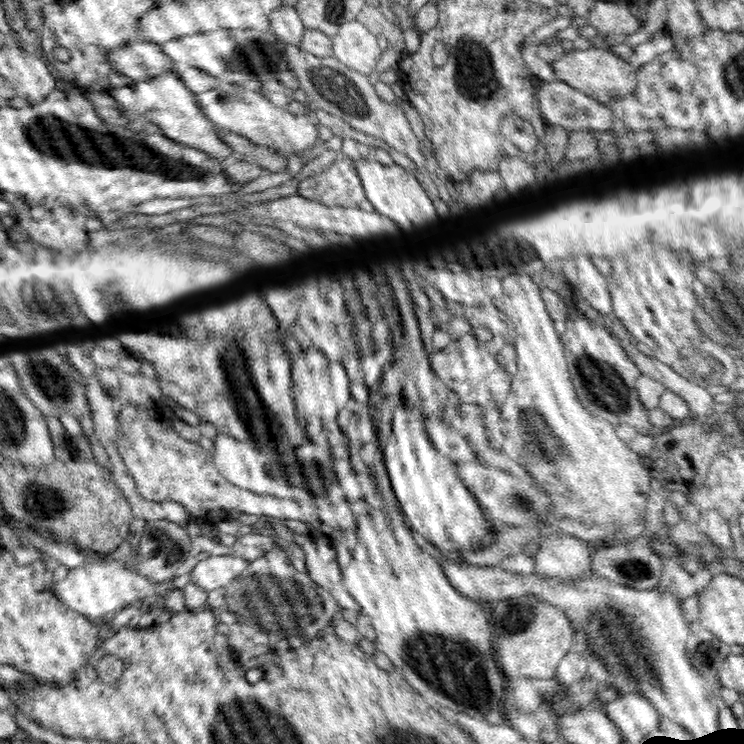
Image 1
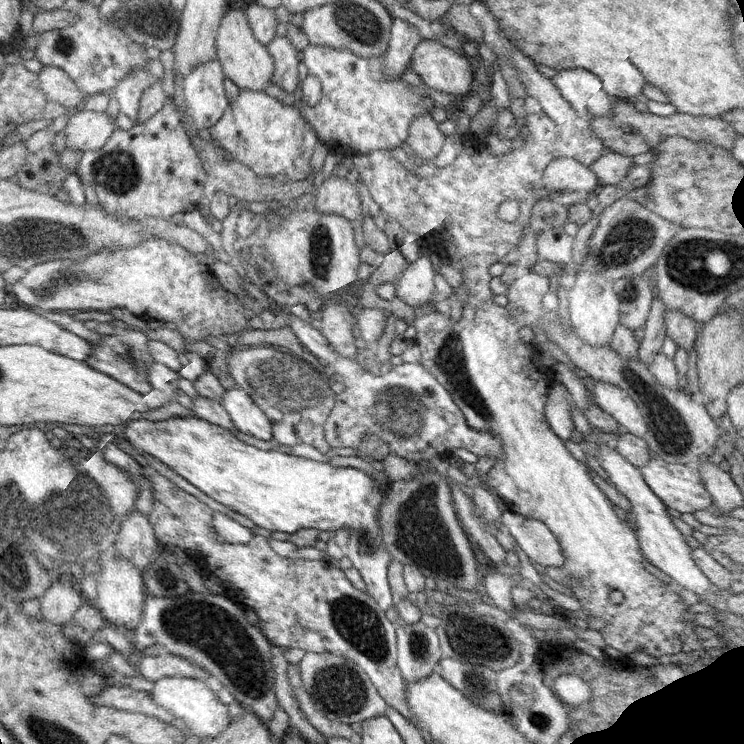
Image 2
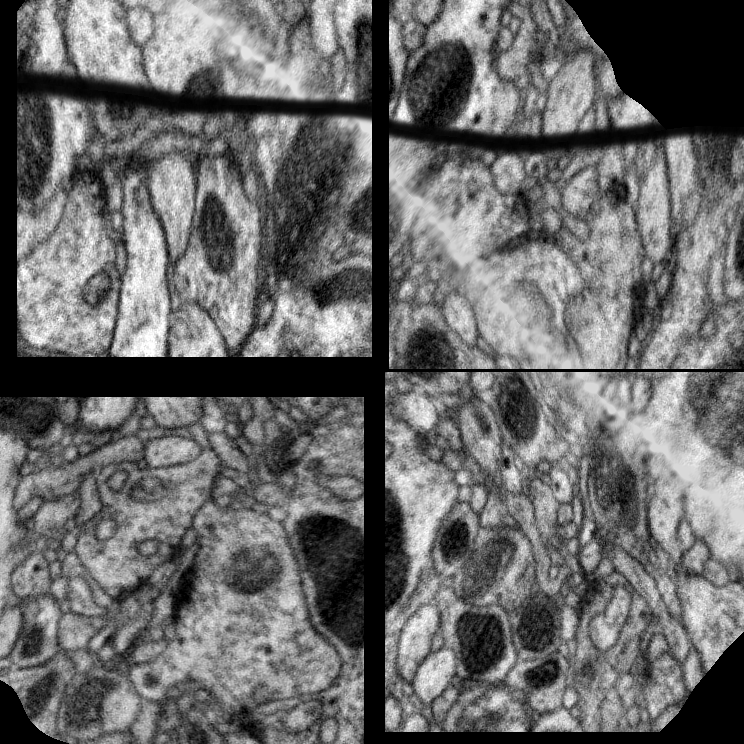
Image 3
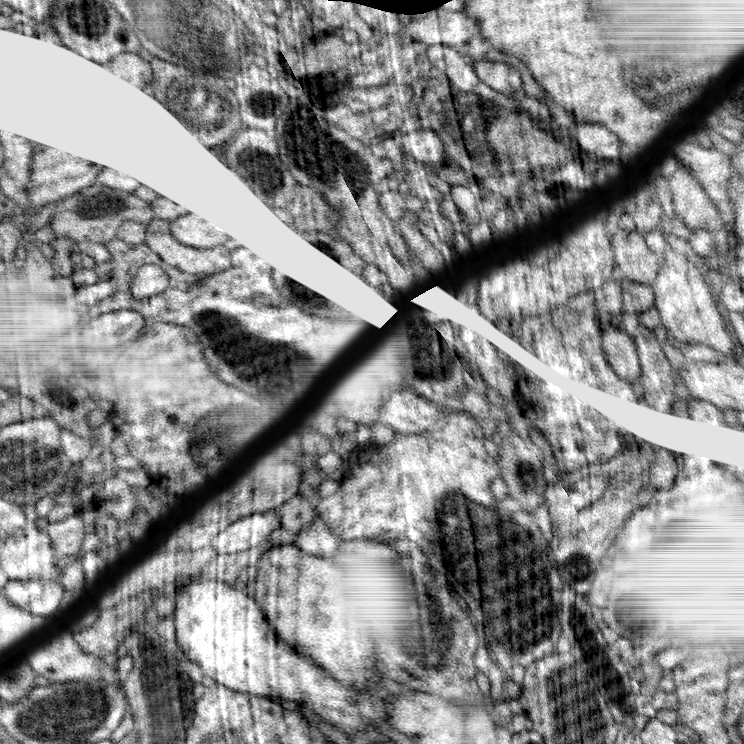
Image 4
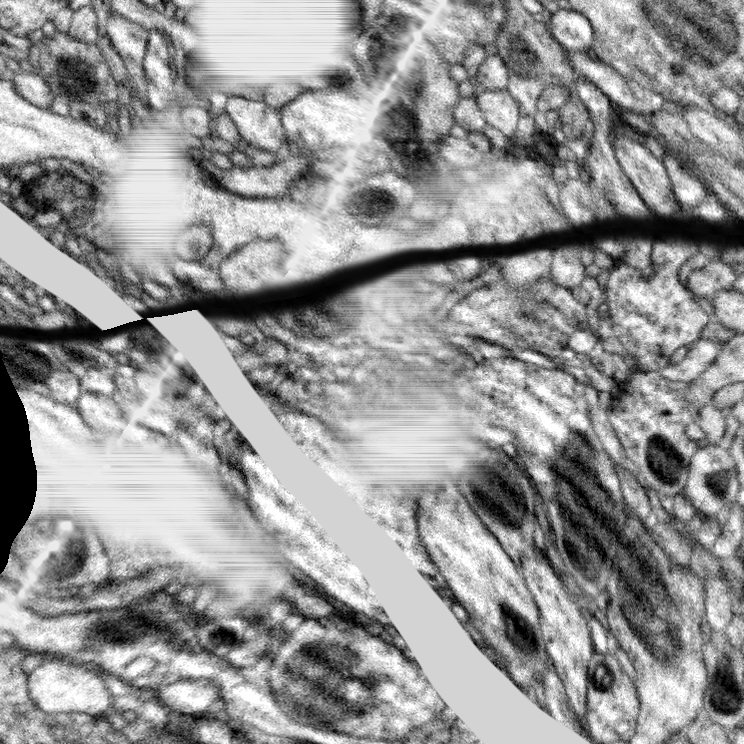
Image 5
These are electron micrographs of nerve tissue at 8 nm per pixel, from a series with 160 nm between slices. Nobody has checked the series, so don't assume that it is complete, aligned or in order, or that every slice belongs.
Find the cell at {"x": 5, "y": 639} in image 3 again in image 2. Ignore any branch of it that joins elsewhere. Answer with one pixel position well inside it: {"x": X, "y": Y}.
{"x": 280, "y": 491}

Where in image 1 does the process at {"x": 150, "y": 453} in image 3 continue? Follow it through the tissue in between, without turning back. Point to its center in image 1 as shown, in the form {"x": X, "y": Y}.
{"x": 318, "y": 396}

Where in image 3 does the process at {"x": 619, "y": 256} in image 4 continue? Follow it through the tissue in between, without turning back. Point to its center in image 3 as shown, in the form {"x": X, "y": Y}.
{"x": 577, "y": 195}

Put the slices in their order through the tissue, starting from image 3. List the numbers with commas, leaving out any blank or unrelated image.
3, 4, 5, 2, 1

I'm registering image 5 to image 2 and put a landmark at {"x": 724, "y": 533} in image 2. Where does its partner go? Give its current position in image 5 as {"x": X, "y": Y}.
{"x": 107, "y": 71}

